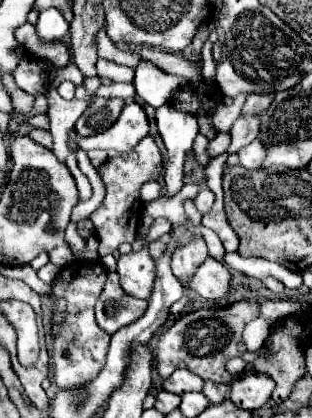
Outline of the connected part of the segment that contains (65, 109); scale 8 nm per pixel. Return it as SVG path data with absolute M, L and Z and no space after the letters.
M51 87L47 91L47 117L49 117L49 131L53 135L53 153L55 157L65 163L67 153L69 153L69 145L67 145L67 137L69 131L75 127L75 121L81 117L81 113L85 111L91 100L70 100L65 101L55 87Z

